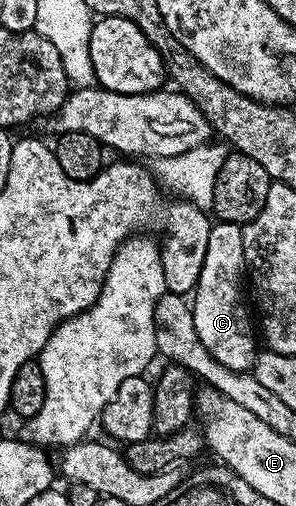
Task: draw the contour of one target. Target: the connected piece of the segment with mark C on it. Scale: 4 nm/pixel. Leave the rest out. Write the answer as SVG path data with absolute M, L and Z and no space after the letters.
M215 220L211 224L208 255L204 255L204 267L200 271L198 286L192 294L196 335L200 335L204 347L208 347L217 361L237 373L253 370L254 360L260 352L255 322L254 325L250 322L250 313L242 302L242 281L244 285L246 269L242 231L243 226L236 223Z

